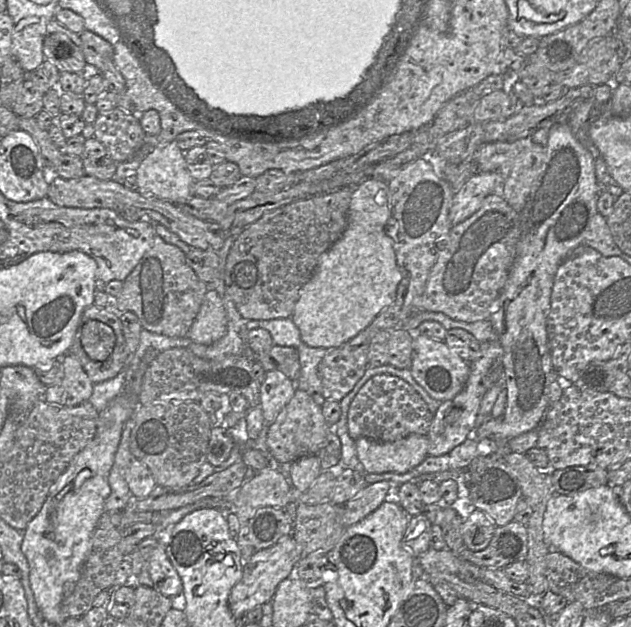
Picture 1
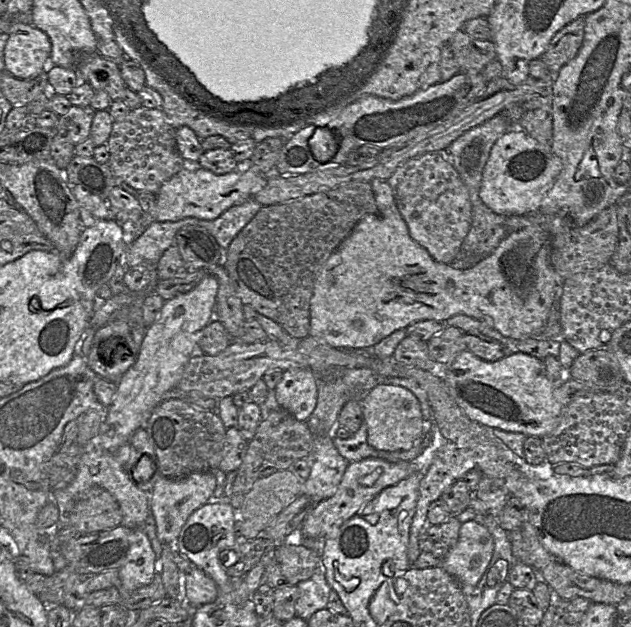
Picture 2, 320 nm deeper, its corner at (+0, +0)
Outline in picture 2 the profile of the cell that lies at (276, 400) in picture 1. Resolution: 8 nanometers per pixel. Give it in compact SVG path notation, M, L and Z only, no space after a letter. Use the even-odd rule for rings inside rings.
M311 368L285 370L274 392L282 409L307 422L317 403L317 374Z

